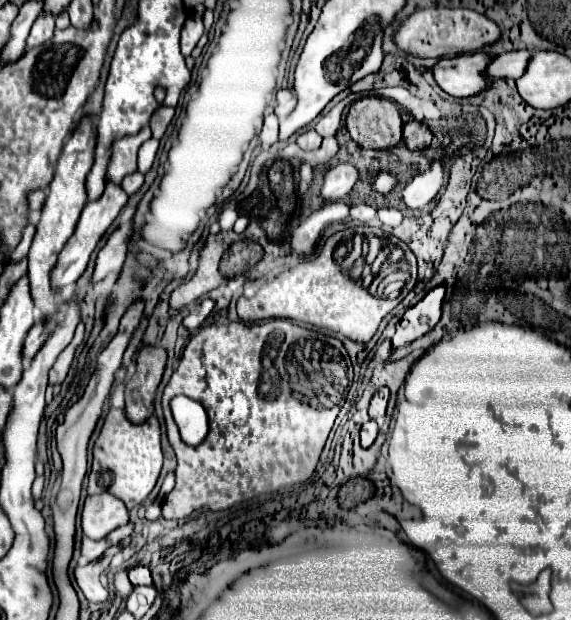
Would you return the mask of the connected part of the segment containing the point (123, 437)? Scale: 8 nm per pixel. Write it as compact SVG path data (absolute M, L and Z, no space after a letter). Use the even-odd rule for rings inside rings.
M111 409L93 447L93 465L89 473L87 493L97 495L107 491L113 497L121 499L127 509L133 509L135 505L141 505L155 487L161 465L163 453L157 417L149 417L145 423L135 425L125 417L123 409Z

